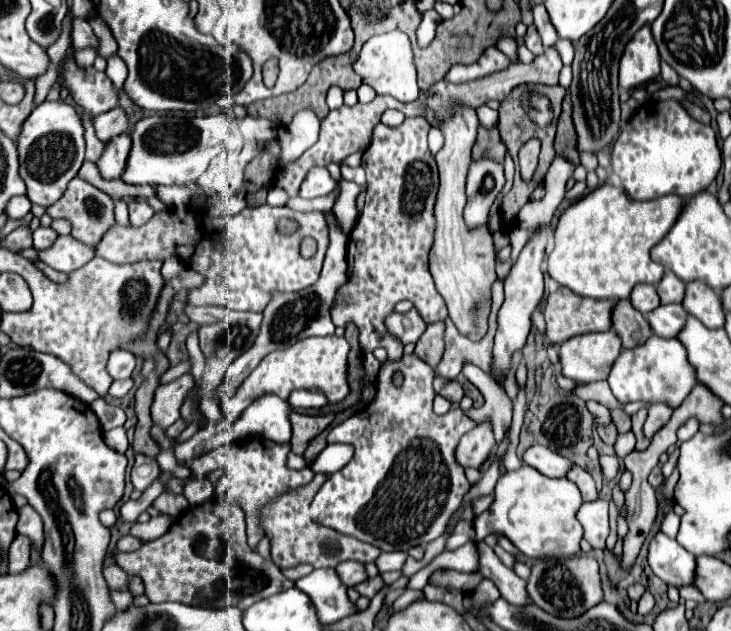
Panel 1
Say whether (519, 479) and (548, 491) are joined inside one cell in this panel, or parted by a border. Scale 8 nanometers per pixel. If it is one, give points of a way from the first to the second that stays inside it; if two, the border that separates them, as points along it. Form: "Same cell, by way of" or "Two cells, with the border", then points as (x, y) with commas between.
Same cell, by way of (532, 483)

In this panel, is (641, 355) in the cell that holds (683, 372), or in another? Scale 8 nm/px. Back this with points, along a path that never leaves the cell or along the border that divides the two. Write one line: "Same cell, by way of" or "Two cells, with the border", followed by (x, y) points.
Same cell, by way of (662, 361)

